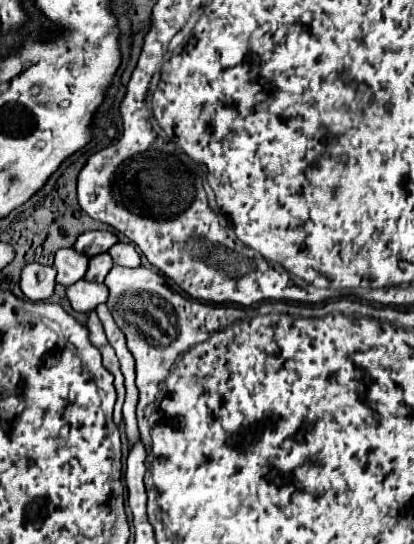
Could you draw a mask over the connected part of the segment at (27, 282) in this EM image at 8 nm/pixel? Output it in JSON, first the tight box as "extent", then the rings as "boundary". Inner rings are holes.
{"extent":[20,262,56,302],"boundary":[[[38,262],[28,264],[22,268],[22,274],[20,274],[20,290],[32,302],[46,300],[54,292],[54,286],[56,286],[54,278],[56,278],[56,270],[52,266],[44,266]]]}

